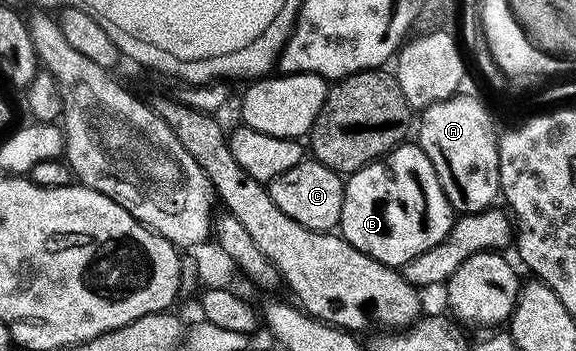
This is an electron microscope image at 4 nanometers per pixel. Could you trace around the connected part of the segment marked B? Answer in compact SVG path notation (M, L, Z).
M400 144L382 160L376 160L363 166L346 179L343 187L343 207L339 217L338 229L341 237L353 248L369 255L386 266L401 268L409 260L421 256L429 248L442 242L453 225L453 211L441 184L437 172L418 144Z

